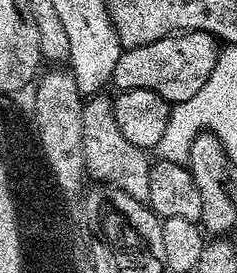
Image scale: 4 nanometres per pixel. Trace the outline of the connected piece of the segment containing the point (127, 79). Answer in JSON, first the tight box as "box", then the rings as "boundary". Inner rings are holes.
{"box":[111,30,218,104],"boundary":[[[190,30],[174,34],[170,38],[159,38],[150,44],[129,46],[121,49],[118,64],[114,64],[111,85],[117,91],[146,88],[158,92],[170,104],[185,102],[206,84],[218,57],[218,42],[206,32]]]}

